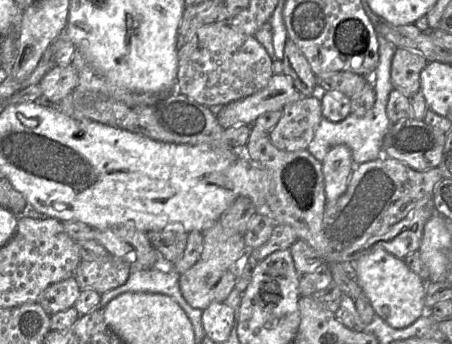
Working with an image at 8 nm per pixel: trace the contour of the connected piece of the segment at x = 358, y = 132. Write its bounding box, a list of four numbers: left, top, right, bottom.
[307,34,397,165]

